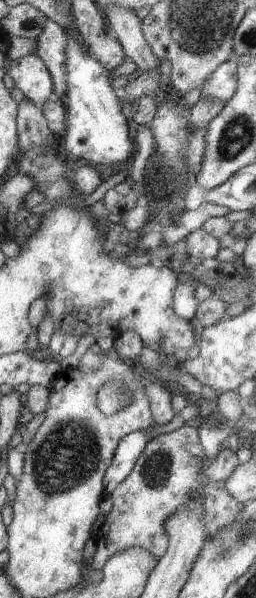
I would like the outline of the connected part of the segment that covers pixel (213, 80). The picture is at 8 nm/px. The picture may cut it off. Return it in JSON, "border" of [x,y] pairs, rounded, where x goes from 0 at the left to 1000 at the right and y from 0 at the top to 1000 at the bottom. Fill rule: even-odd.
{"border":[[[914,99],[867,105],[820,125],[820,132],[797,140],[781,156],[781,166],[852,166],[875,176],[914,162],[934,135],[926,134],[926,105]]]}

